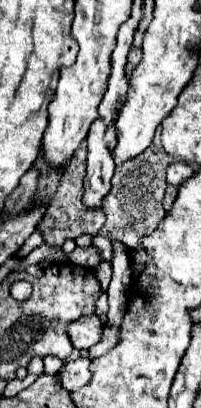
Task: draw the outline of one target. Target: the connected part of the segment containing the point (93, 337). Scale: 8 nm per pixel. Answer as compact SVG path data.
M86 315L76 319L74 323L68 323L68 335L70 343L74 343L76 349L90 349L100 341L104 327L96 315Z

